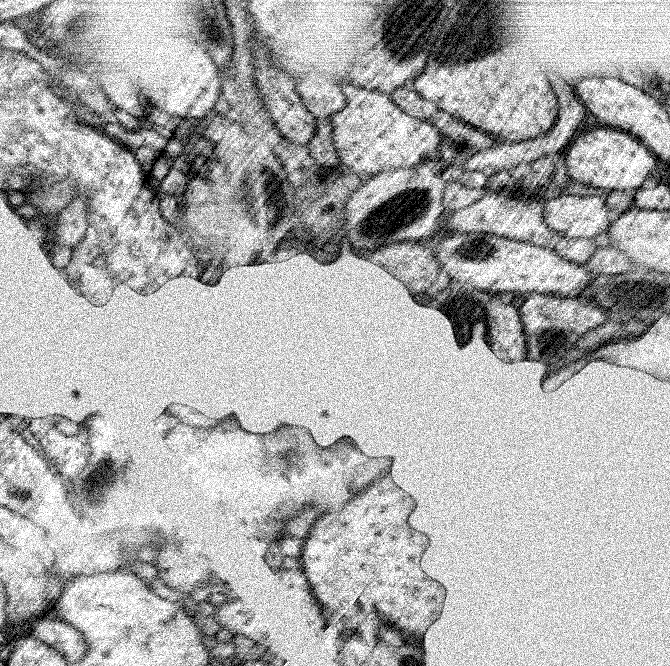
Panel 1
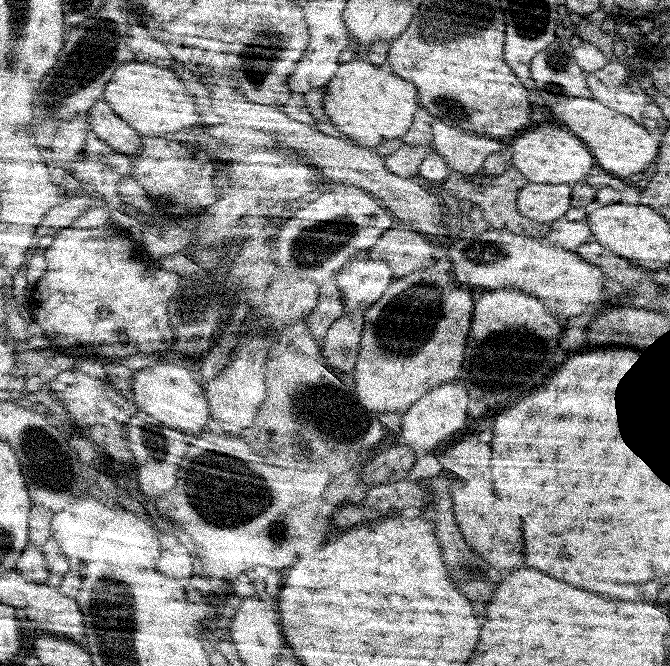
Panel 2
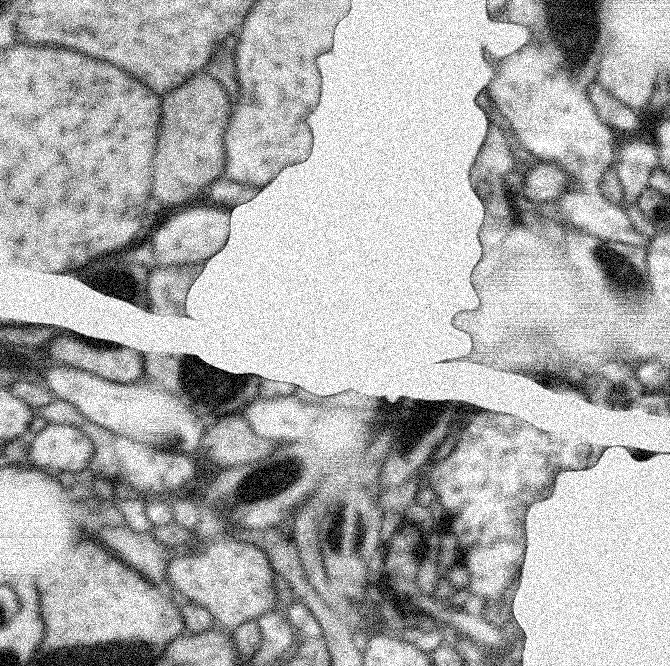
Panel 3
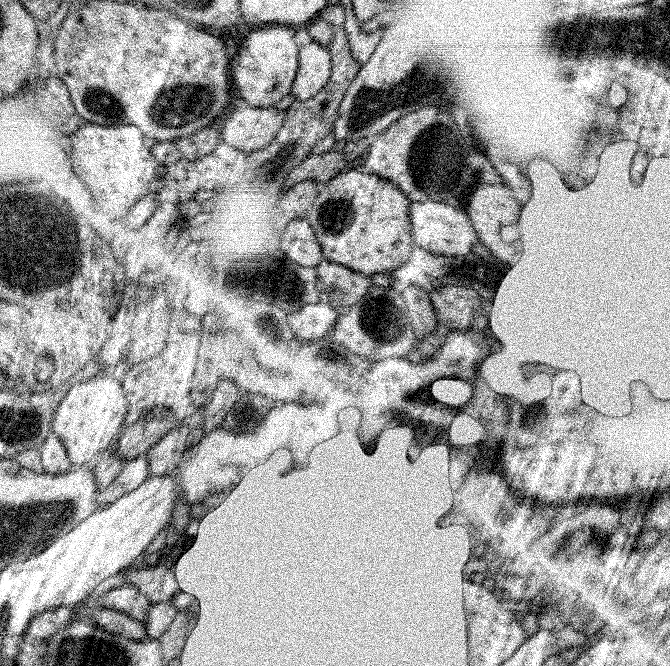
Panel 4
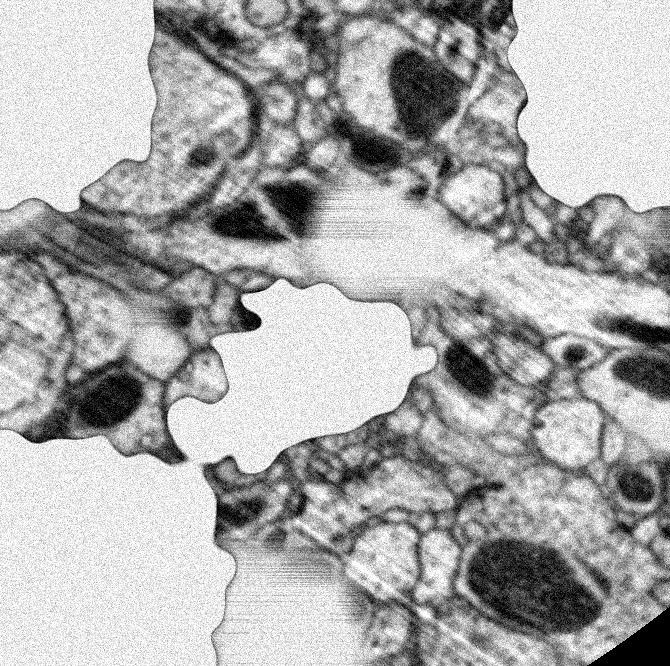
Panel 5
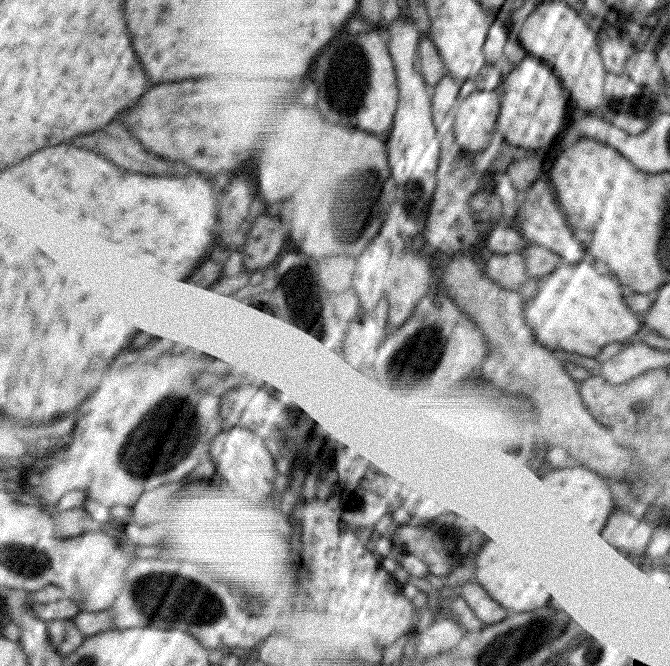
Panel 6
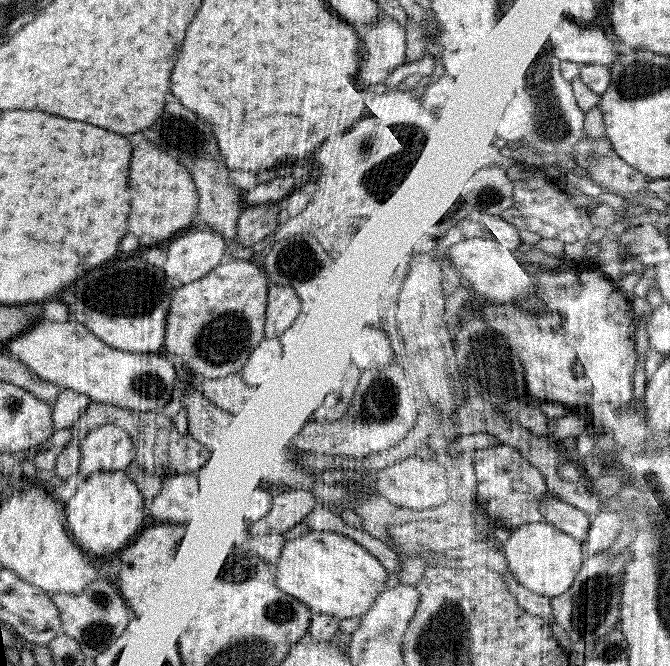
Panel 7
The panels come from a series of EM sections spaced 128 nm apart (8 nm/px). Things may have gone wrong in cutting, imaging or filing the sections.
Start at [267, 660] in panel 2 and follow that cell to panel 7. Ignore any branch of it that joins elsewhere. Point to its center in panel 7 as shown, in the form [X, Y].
[387, 40]

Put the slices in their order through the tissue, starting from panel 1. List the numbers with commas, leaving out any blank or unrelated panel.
1, 3, 6, 2, 7, 4, 5

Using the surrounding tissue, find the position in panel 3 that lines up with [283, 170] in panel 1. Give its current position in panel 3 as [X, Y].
[322, 560]

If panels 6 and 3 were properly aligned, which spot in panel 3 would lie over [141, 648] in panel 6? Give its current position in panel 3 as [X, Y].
[669, 276]

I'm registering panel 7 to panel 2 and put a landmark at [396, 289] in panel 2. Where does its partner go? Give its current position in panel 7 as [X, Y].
[243, 357]

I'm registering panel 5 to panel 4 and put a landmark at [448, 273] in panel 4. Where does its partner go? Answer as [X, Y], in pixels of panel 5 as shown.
[179, 312]

